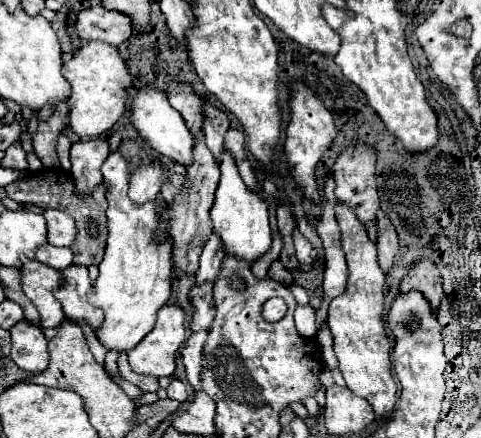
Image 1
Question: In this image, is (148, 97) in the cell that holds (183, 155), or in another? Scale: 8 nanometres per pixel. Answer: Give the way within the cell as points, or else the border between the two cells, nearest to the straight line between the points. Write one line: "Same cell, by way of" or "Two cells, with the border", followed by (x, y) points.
Same cell, by way of (184, 154)

